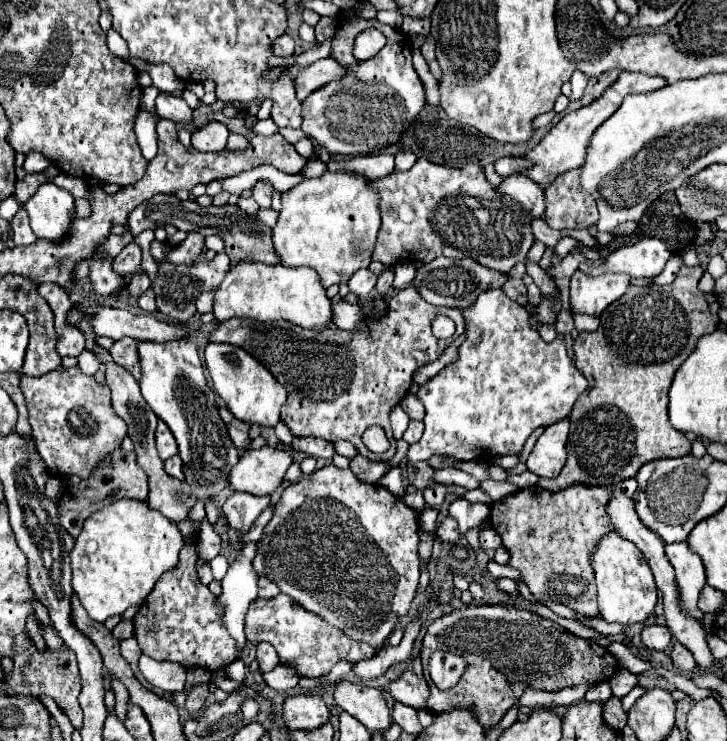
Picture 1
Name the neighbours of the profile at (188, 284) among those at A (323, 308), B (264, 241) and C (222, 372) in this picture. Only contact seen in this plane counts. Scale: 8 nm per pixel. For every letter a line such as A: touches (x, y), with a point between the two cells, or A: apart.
A: touches (224, 277)
B: touches (227, 257)
C: apart

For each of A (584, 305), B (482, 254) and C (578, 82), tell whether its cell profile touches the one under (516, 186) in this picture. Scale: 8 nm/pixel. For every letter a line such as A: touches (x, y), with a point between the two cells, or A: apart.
A: apart
B: touches (514, 202)
C: apart

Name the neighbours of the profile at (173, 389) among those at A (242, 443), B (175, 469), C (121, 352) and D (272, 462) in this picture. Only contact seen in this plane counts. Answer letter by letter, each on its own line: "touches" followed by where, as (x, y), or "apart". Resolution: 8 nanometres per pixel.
A: touches (227, 431)
B: touches (182, 465)
C: touches (137, 352)
D: touches (232, 467)

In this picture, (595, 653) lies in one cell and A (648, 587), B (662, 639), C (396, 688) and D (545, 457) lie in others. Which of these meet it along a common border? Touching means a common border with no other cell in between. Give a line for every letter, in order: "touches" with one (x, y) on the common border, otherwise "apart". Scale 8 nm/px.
A: apart
B: apart
C: touches (428, 690)
D: apart

